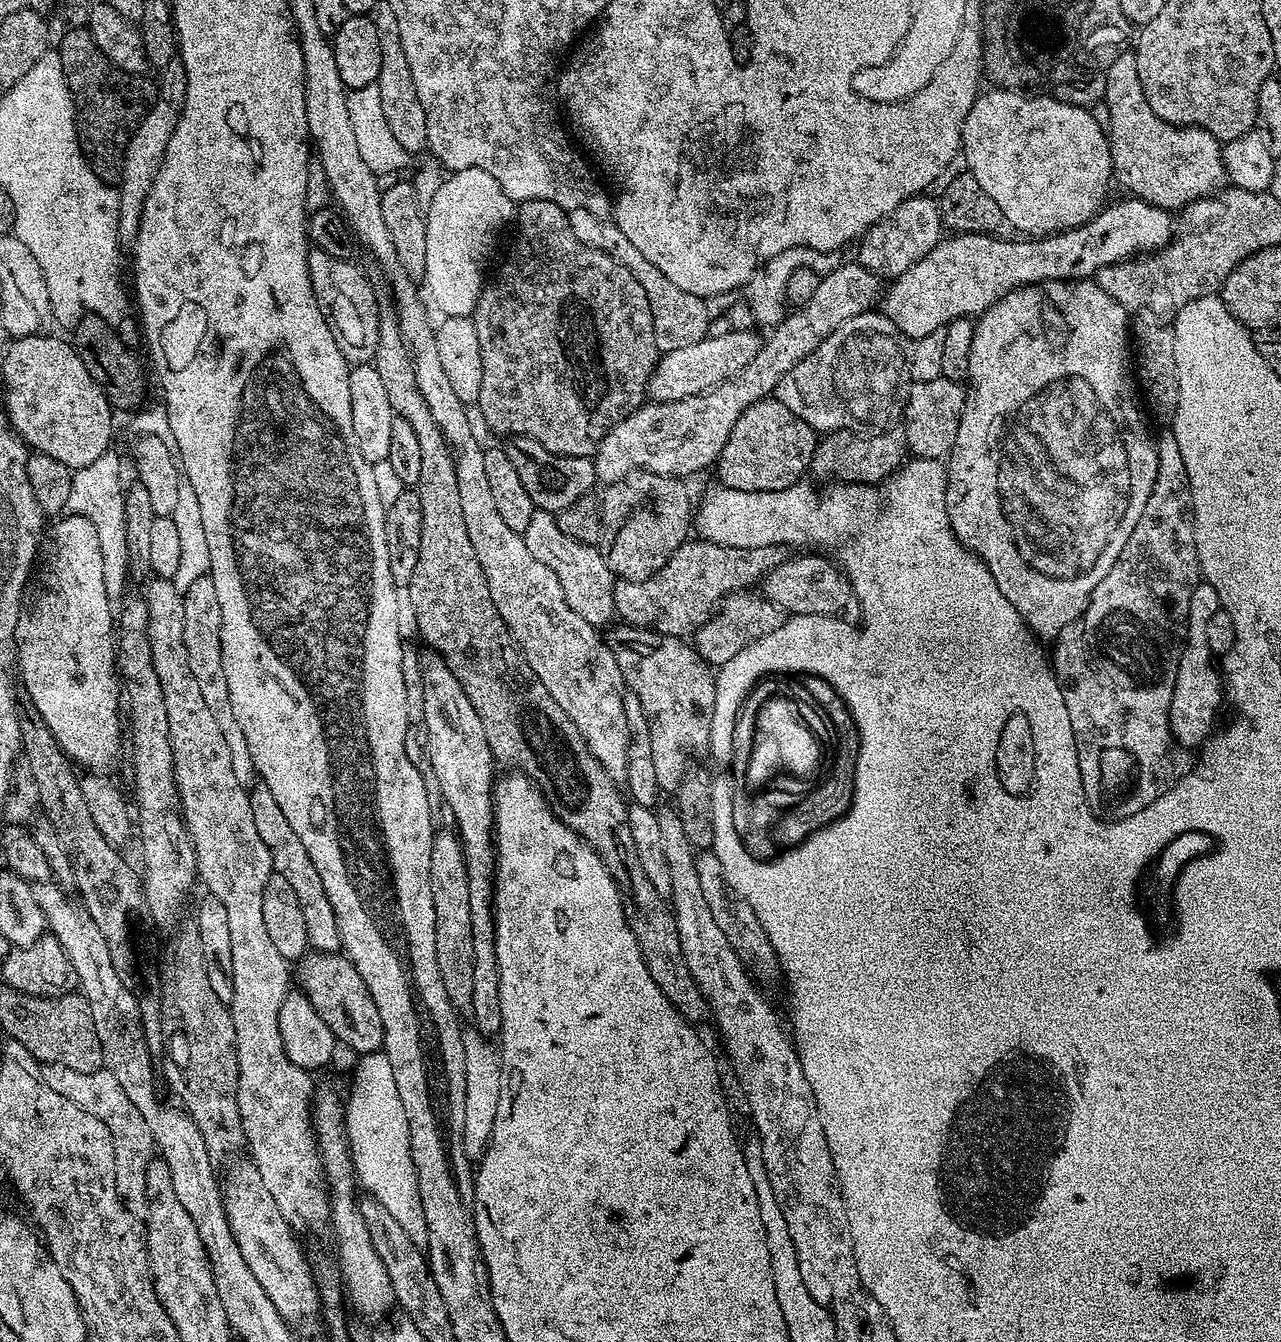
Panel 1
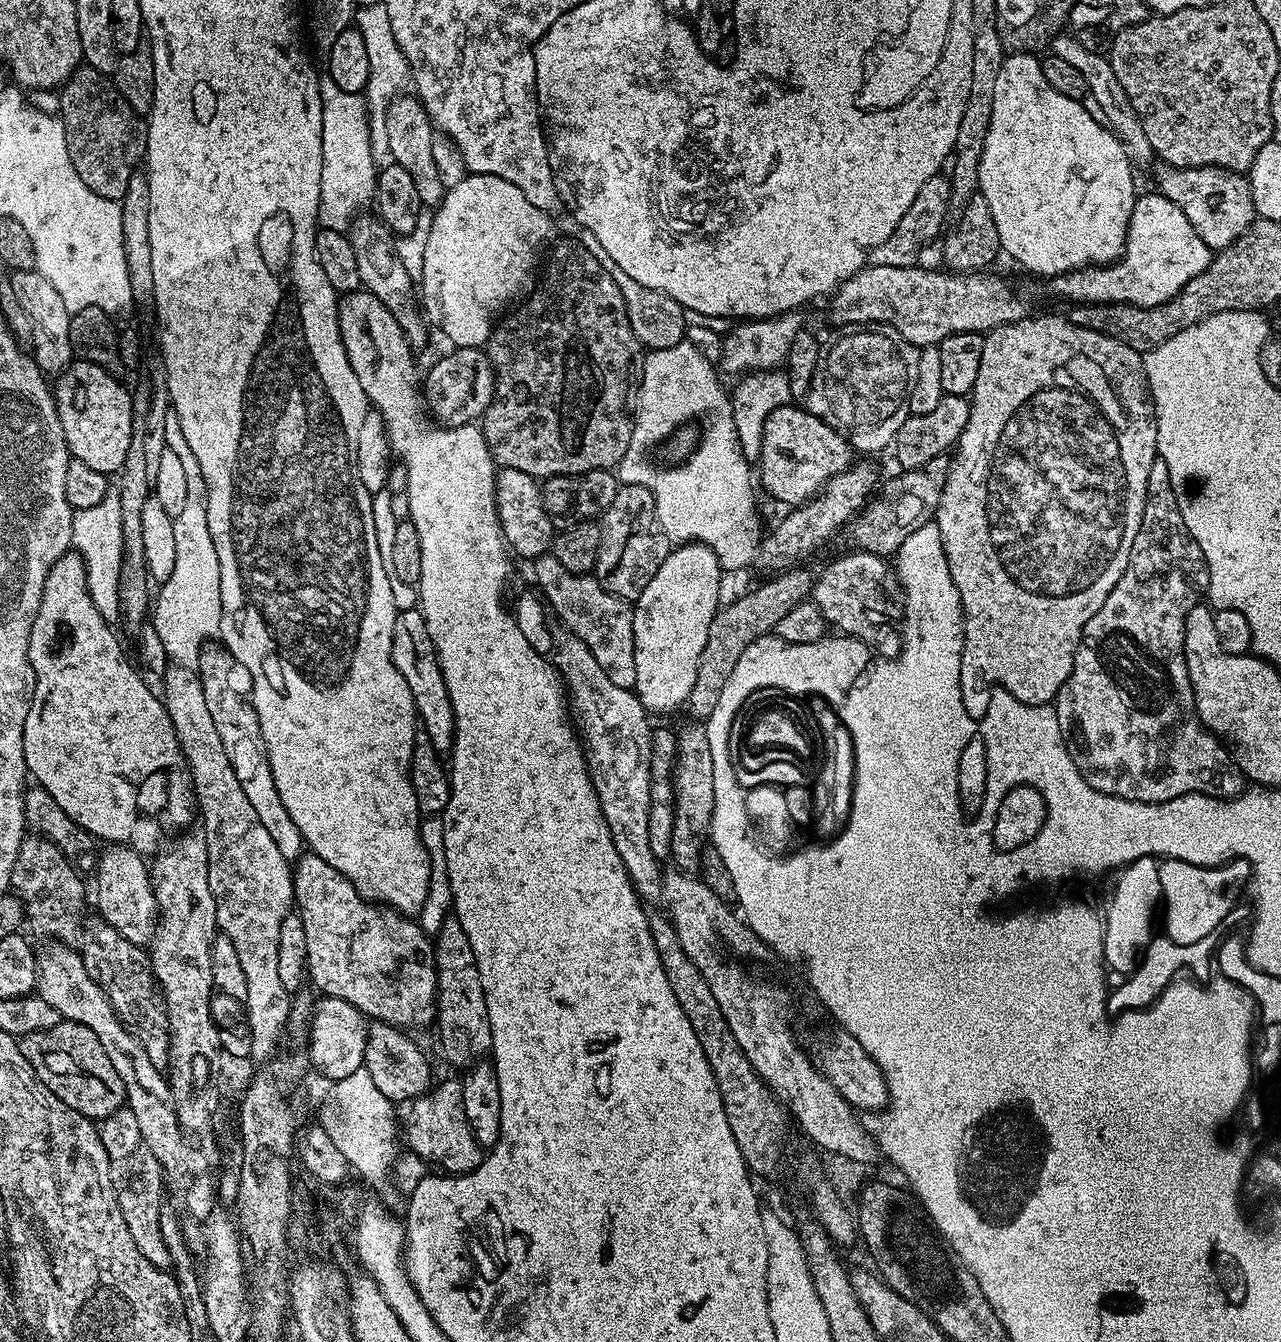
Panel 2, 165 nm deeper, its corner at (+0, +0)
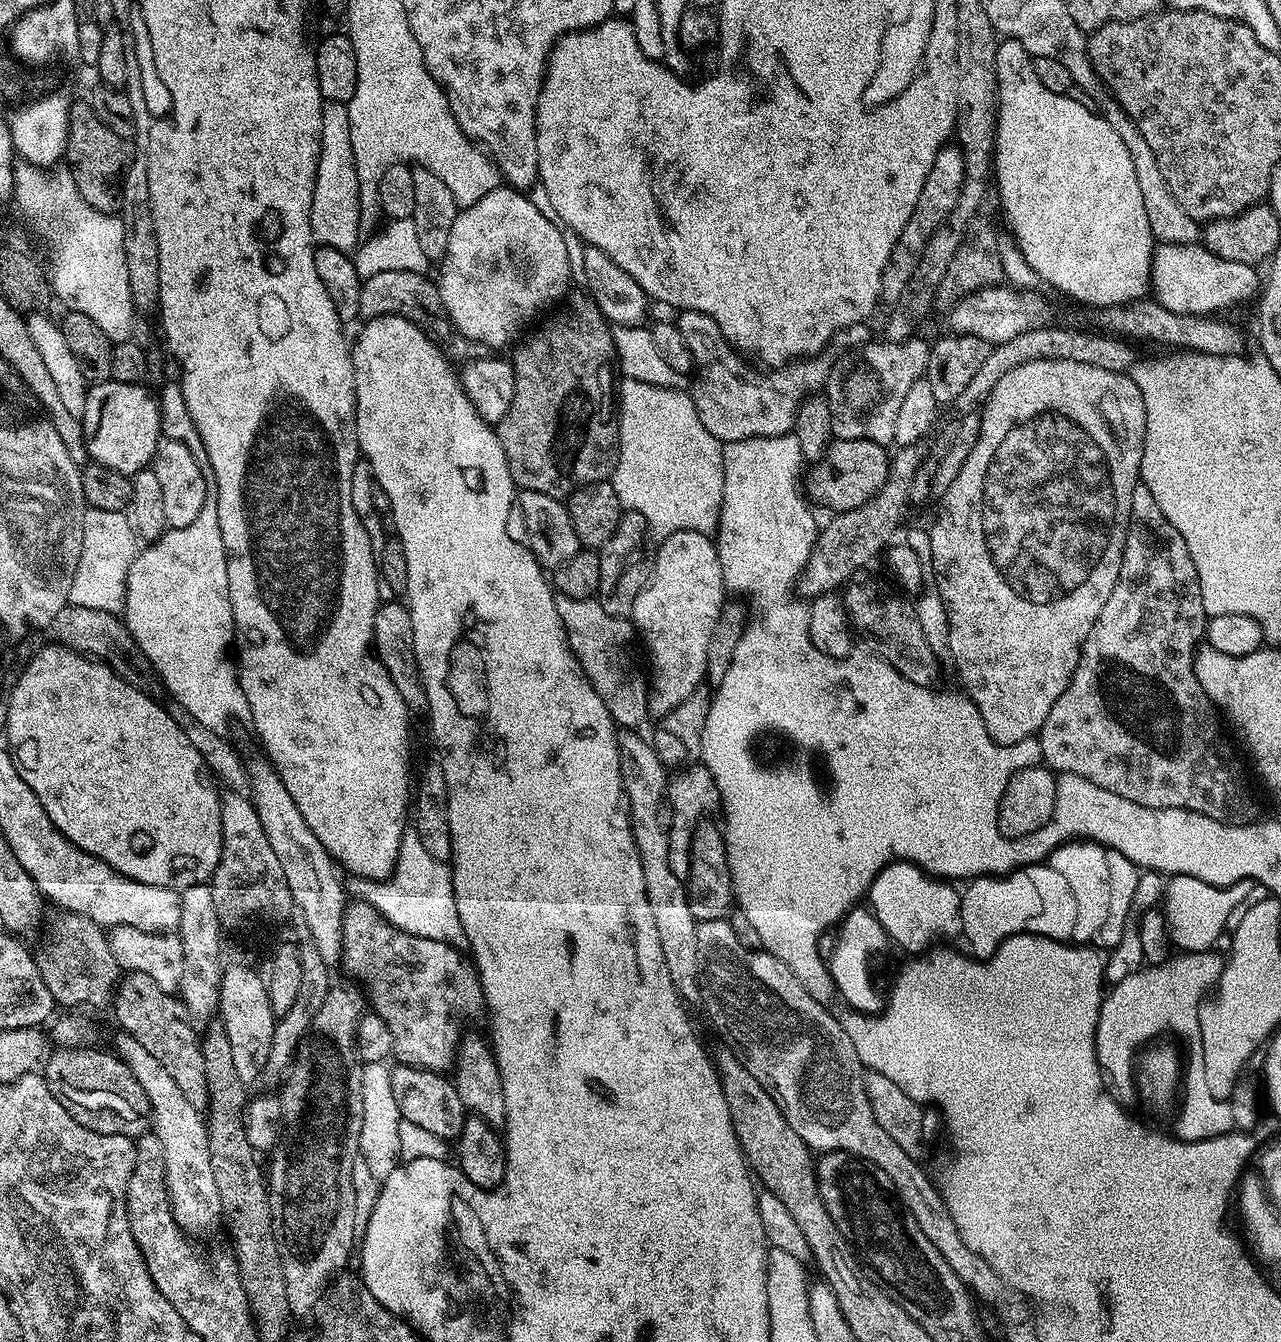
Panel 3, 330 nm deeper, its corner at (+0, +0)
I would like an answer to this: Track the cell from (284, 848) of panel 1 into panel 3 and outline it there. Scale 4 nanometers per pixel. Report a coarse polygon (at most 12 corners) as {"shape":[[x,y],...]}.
{"shape":[[344,909],[340,964],[401,1064],[443,1073],[485,1015],[475,963]]}

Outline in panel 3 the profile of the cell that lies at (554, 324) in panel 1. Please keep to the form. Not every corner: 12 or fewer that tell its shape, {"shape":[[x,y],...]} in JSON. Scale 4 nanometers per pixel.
{"shape":[[567,297],[510,356],[512,483],[567,498],[620,447],[612,328]]}

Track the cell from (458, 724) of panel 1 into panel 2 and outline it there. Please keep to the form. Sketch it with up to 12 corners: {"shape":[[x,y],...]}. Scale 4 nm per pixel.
{"shape":[[419,607],[397,611],[392,661],[419,727],[451,749],[454,710]]}

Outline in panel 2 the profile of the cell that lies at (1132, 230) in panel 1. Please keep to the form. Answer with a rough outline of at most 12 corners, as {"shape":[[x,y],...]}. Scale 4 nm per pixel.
{"shape":[[1137,195],[1124,253],[1051,277],[1085,305],[1153,308],[1210,266],[1190,218]]}

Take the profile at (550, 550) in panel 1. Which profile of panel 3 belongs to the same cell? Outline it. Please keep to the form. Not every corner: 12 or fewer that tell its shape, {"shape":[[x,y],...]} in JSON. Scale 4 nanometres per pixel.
{"shape":[[556,596],[585,678],[617,725],[649,719],[634,628],[599,599]]}

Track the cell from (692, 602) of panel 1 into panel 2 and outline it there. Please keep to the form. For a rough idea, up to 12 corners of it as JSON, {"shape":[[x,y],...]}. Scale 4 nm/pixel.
{"shape":[[949,457],[897,471],[851,521],[851,547],[895,557],[935,517]]}

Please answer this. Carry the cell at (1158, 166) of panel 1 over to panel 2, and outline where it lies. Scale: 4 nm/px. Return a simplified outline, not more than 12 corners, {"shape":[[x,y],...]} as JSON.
{"shape":[[1164,166],[1160,195],[1208,248],[1257,219],[1247,175]]}

